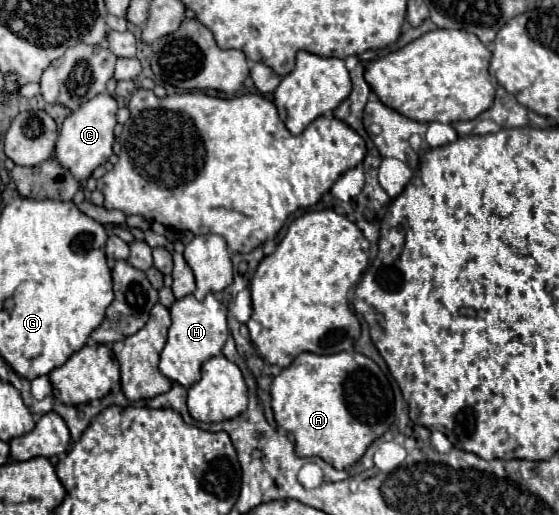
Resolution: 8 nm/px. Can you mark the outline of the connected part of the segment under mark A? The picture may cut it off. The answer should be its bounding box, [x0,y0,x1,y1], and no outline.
[271,352,393,470]

